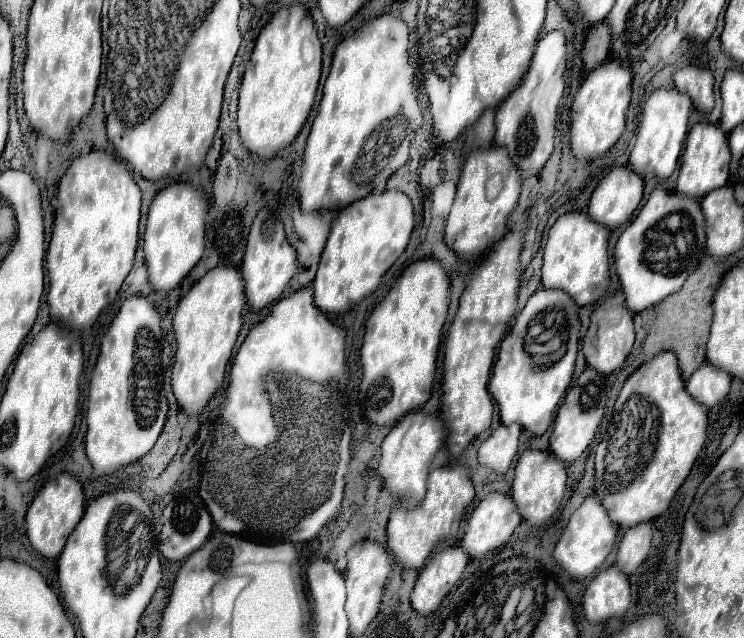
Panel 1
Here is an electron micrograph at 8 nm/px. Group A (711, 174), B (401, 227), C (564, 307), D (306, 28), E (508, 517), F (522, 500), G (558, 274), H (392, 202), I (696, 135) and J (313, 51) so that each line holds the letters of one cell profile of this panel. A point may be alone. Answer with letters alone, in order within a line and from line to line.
A I
B H
C
D J
E
F
G

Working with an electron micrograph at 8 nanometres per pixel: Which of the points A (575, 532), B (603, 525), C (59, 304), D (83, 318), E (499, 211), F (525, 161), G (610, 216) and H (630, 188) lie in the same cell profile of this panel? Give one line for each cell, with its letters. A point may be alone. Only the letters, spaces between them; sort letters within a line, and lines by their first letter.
A B
C D
E
F
G H

